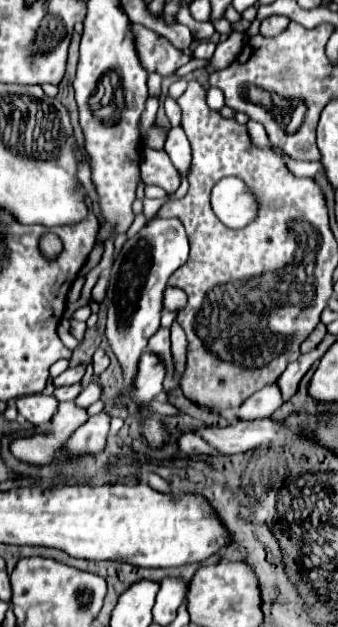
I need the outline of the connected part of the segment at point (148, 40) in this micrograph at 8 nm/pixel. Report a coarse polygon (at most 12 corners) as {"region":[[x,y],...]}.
{"region":[[139,25],[133,31],[139,59],[163,77],[193,59]]}

